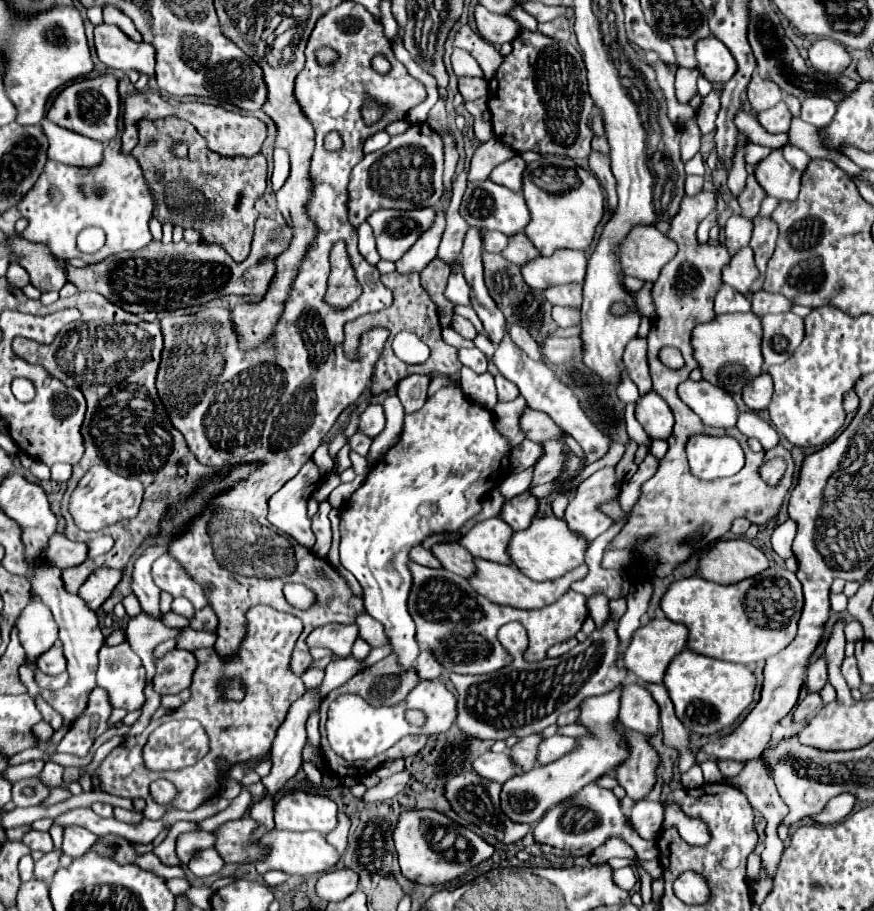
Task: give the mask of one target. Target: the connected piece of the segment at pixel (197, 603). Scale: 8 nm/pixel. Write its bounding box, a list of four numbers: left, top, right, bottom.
[153,555,209,609]

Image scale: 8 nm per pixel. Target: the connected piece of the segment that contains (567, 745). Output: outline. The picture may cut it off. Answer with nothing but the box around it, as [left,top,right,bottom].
[537,735,577,765]

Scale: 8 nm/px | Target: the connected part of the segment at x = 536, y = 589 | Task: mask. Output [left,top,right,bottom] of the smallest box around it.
[469,559,587,609]

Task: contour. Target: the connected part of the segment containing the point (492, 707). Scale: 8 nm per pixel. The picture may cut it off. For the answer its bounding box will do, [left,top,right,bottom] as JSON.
[451,619,625,741]

